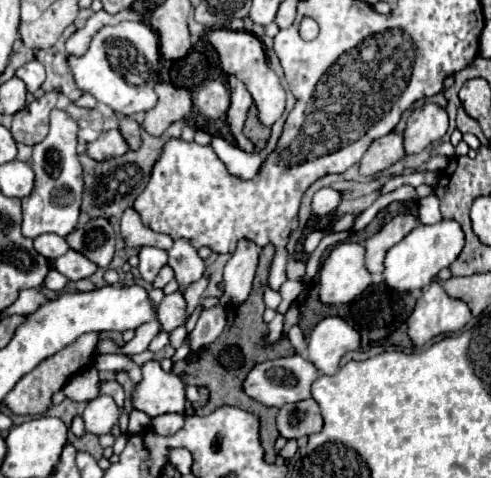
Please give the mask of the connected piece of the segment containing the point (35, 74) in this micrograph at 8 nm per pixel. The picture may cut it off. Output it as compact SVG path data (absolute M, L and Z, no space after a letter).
M30 60L30 62L26 62L24 66L20 66L20 68L16 70L16 76L18 76L20 80L24 80L28 92L34 94L34 92L44 84L44 80L46 80L46 70L44 70L44 66L42 66L38 60Z

